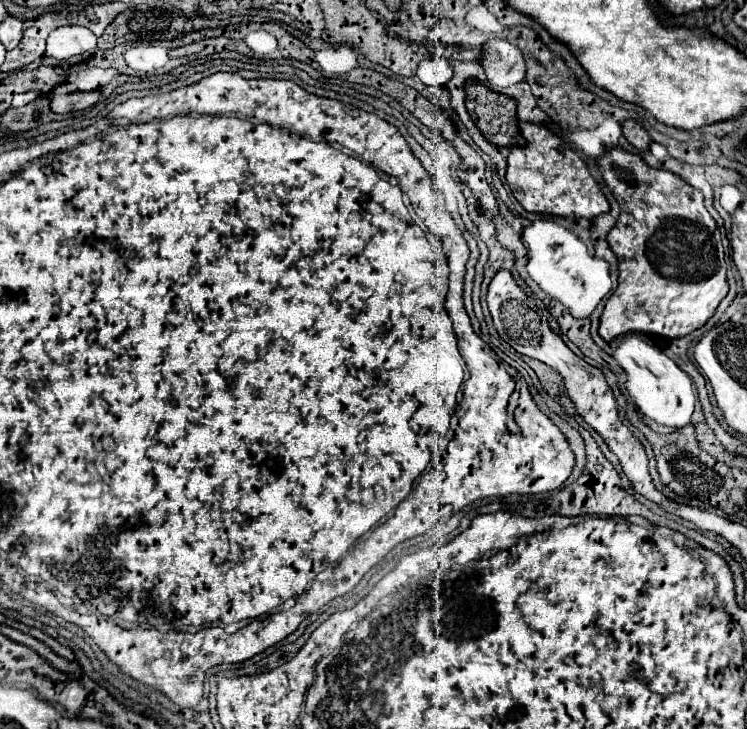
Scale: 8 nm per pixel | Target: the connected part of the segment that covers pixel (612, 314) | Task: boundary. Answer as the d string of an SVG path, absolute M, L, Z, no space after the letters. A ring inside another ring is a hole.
M622 148L606 150L604 156L598 158L598 164L604 182L622 206L622 214L608 234L608 244L620 260L618 288L608 298L600 316L600 336L606 342L612 342L618 336L626 336L632 332L682 338L698 330L712 318L718 304L728 294L722 234L704 206L702 192L686 184L680 176L668 170L652 168L640 156L628 154ZM670 194L676 194L680 198L678 206L668 204L666 198Z

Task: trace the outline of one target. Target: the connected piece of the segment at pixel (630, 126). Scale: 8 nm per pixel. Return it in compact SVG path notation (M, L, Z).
M626 120L622 124L622 130L624 130L624 138L638 150L648 150L648 146L652 144L650 134L636 120Z

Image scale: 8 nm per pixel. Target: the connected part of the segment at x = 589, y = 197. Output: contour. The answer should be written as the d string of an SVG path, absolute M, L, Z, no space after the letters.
M520 124L520 132L526 138L526 146L510 148L506 180L524 210L588 220L608 212L610 204L578 152L542 124Z

